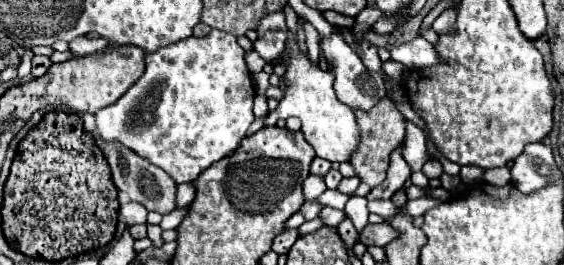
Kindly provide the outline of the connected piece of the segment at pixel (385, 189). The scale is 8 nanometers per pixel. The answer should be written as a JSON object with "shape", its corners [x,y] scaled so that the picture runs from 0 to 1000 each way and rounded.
{"shape":[[[713,528],[713,543],[691,581],[691,634],[688,634],[688,664],[684,664],[681,694],[670,702],[670,709],[660,709],[660,717],[652,725],[652,740],[649,740],[652,755],[670,755],[670,747],[691,755],[695,732],[706,725],[706,717],[716,702],[716,687],[727,672],[727,626],[720,619],[720,604],[716,604],[716,589],[713,589],[713,566],[716,566],[716,528]]]}

